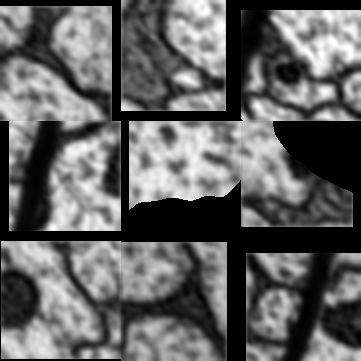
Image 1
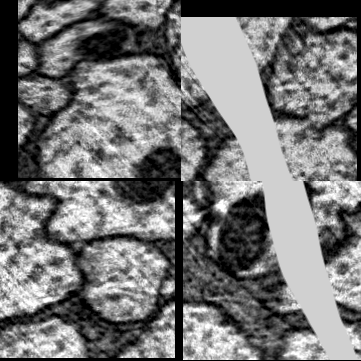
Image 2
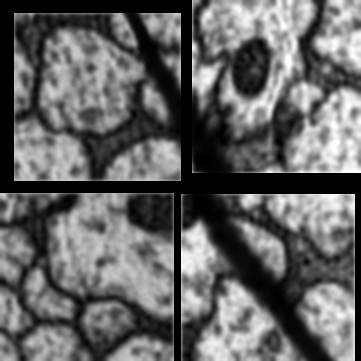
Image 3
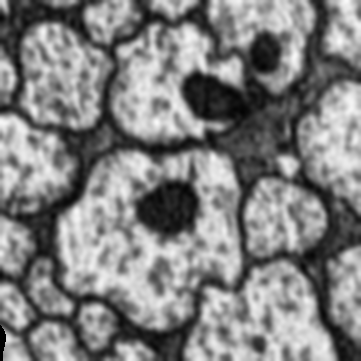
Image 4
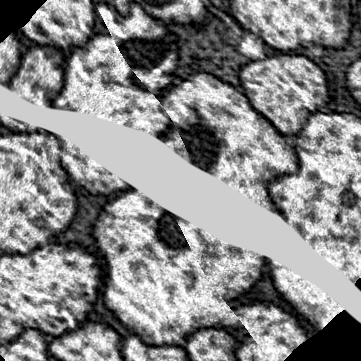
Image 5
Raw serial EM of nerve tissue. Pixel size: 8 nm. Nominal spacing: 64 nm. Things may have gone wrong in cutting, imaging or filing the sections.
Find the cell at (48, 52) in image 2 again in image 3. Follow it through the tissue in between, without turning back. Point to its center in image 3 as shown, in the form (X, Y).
(39, 296)

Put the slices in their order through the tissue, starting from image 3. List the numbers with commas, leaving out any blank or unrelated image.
3, 5, 4, 1, 2

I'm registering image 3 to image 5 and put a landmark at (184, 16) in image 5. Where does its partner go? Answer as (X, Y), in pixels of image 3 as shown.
(243, 106)

